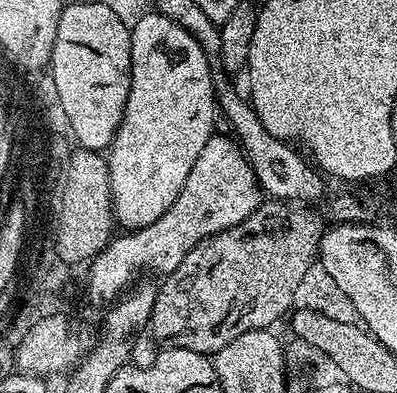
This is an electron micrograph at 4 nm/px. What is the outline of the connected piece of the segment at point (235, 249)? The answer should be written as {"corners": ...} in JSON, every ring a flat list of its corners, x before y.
{"corners":[[269,199,262,202,241,224,216,233,185,253,175,271,166,274,158,284,155,306,149,317,148,330,162,348,195,351,216,355,227,343,247,331,267,329,284,317,294,306,296,288,320,254,325,230,322,217,307,205]]}

